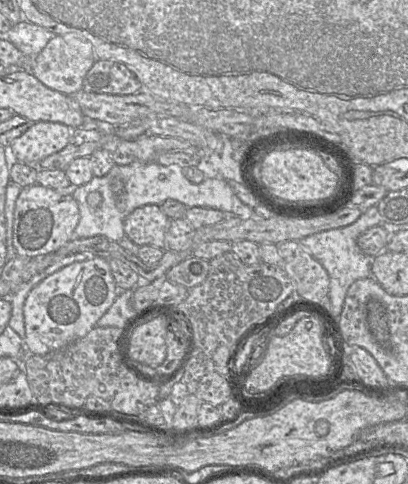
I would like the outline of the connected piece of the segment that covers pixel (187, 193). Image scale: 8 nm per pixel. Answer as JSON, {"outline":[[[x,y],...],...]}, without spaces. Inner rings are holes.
{"outline":[[[157,162],[116,164],[106,175],[93,177],[87,184],[73,187],[72,196],[80,211],[73,238],[104,236],[118,242],[125,236],[124,220],[130,213],[148,204],[161,205],[167,199],[177,200],[187,208],[212,208],[242,219],[268,219],[258,216],[242,203],[222,178],[205,178],[200,184],[192,184],[184,177],[182,168],[179,165],[162,166]]]}

